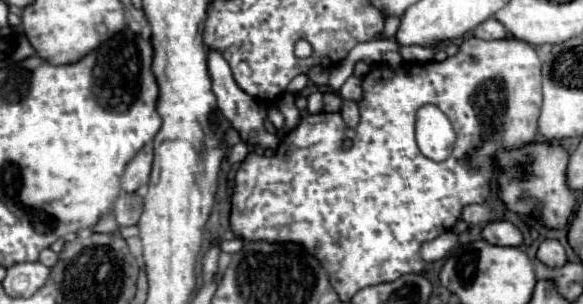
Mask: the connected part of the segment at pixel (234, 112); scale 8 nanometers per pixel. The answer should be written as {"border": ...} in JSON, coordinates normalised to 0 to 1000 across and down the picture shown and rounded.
{"border":[[[357,161],[357,240],[364,253],[364,293],[367,293],[367,313],[374,319],[377,365],[398,405],[398,418],[415,444],[415,457],[432,470],[432,477],[449,477],[453,490],[460,490],[460,484],[473,490],[477,451],[453,431],[453,359],[449,359],[449,345],[439,339],[436,319],[429,319],[425,306],[419,306],[405,280],[405,266],[398,253],[398,234],[395,234],[395,214],[388,207],[388,194],[381,188],[381,174],[374,161]]]}

